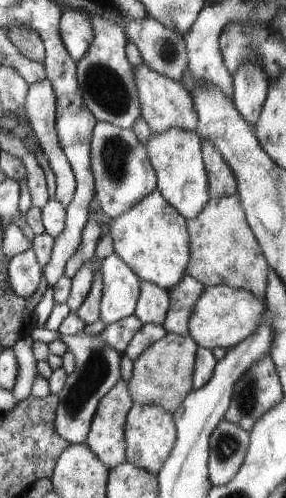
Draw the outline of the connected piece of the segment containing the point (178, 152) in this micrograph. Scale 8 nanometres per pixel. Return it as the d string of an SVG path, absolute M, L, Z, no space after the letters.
M171 127L163 133L152 133L144 145L157 175L157 190L185 219L195 219L209 203L209 177L203 163L202 142L196 133Z

